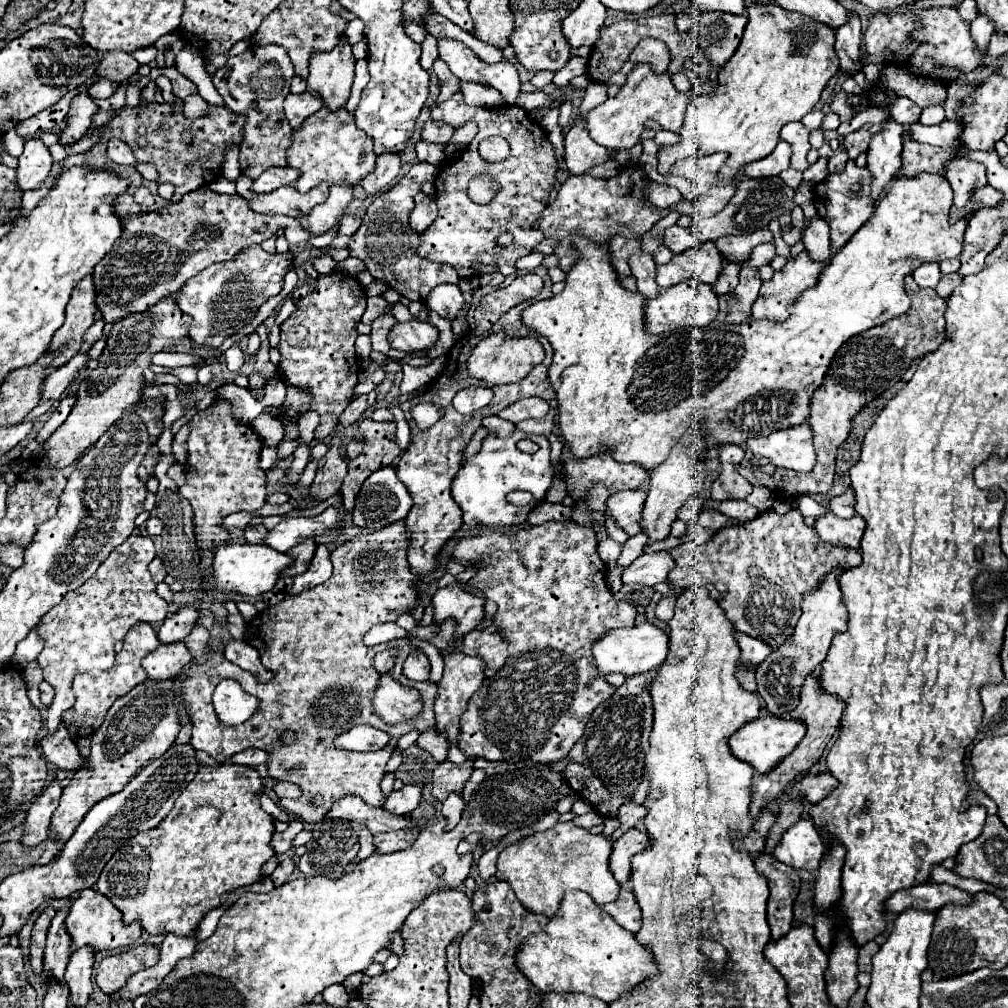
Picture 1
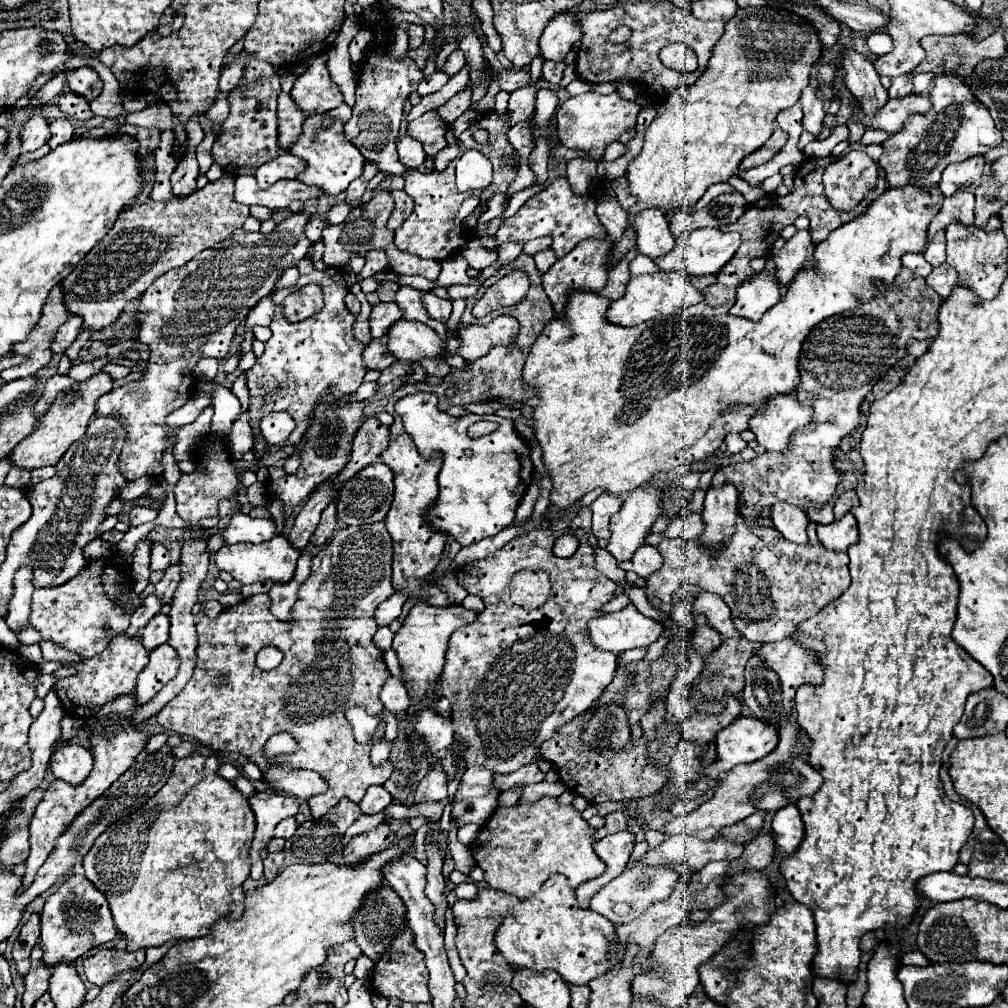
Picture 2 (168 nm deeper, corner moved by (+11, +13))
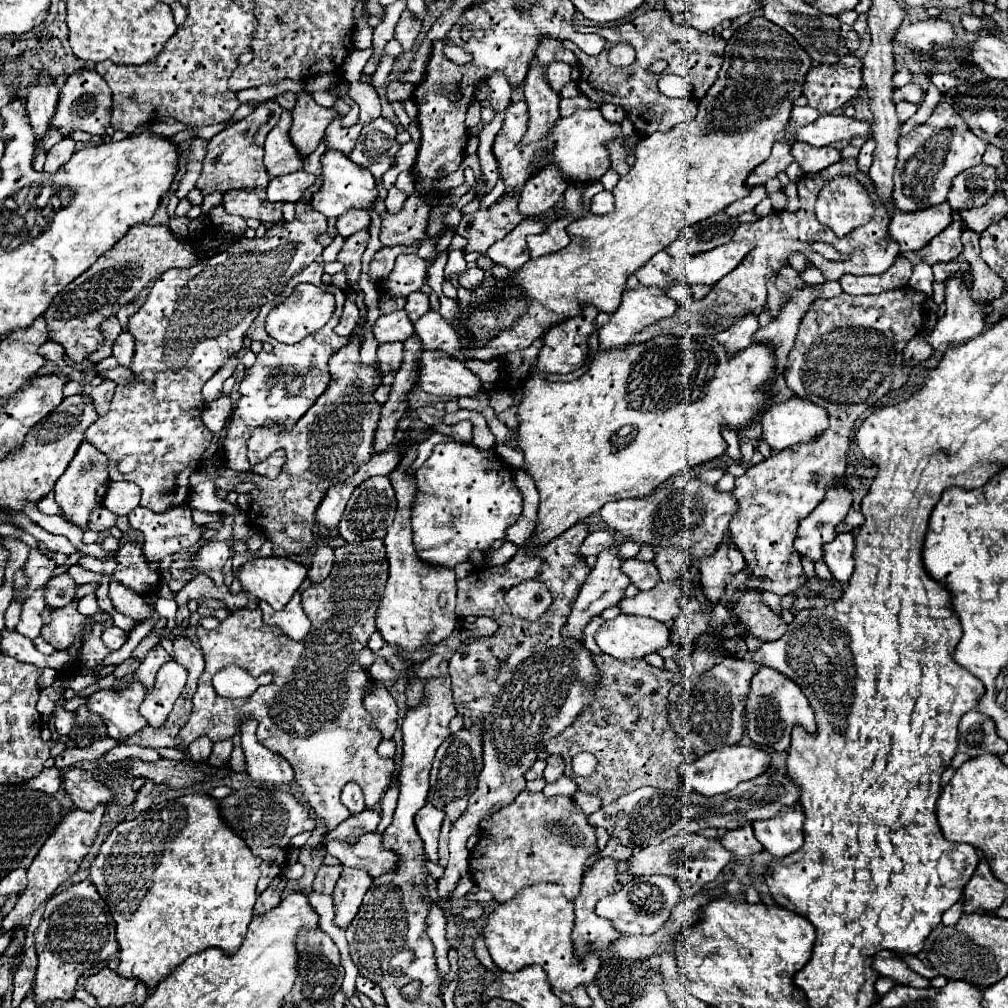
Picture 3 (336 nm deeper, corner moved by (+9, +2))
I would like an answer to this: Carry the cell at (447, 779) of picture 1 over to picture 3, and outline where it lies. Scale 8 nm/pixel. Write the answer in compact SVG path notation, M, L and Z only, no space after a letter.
M425 804L417 814L415 814L415 826L417 832L423 840L425 852L431 862L437 862L437 838L443 822L443 810L435 808L433 804Z

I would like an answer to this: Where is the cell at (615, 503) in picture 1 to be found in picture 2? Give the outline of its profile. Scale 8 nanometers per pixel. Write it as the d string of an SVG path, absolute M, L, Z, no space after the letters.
M605 493L591 503L591 511L593 511L591 531L597 539L609 539L609 519L621 509L621 505L623 501L611 493Z

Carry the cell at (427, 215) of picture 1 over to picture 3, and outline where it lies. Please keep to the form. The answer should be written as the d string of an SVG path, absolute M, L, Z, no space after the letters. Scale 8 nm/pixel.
M411 194L403 208L395 214L385 212L383 214L383 226L381 226L381 244L383 246L397 246L397 244L415 244L419 242L419 257L423 259L437 259L448 249L438 252L436 244L427 236L427 220L429 220L431 206L427 204L425 196Z

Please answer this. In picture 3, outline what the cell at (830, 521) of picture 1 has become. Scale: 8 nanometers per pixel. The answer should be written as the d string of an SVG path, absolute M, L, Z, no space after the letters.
M851 532L837 534L833 542L823 546L823 560L829 566L835 580L847 582L851 578L851 572L855 568L853 550L855 550L855 538Z

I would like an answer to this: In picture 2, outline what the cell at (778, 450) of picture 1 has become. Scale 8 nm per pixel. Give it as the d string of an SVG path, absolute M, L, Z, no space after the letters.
M781 395L773 397L773 401L763 405L763 409L757 409L749 425L759 445L767 451L781 453L787 449L793 431L807 425L811 415L813 407L809 403L799 401L795 395Z

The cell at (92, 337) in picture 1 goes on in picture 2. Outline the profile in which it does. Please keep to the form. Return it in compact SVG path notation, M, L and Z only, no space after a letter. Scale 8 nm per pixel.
M69 317L69 321L65 321L61 325L61 329L57 329L55 337L53 337L53 343L51 343L51 351L53 353L65 353L65 349L77 339L79 331L81 331L81 317Z

